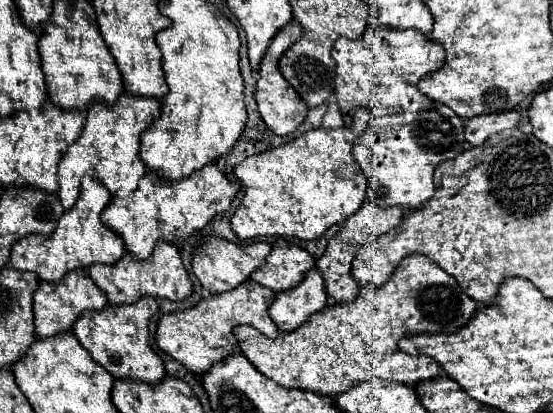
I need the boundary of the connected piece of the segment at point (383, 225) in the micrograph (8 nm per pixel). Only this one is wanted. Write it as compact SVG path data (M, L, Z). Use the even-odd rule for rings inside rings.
M362 203L362 207L344 221L344 227L328 241L324 255L316 261L316 267L320 269L320 273L324 277L326 293L332 297L334 303L348 303L358 297L358 285L350 275L352 259L356 257L358 247L362 247L364 243L368 243L372 239L378 239L380 235L384 235L388 231L394 231L402 223L402 219L404 219L404 211L400 207L380 209L374 203Z

